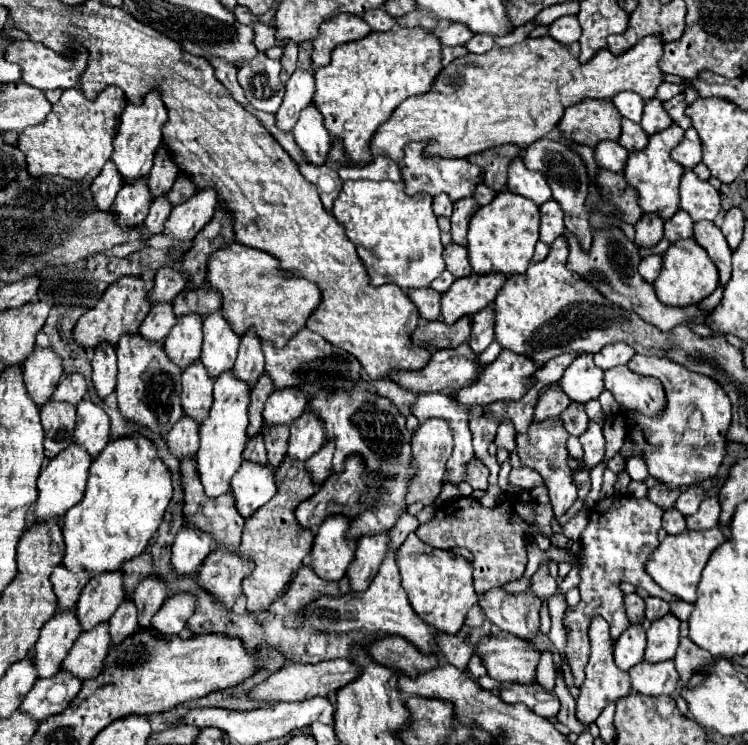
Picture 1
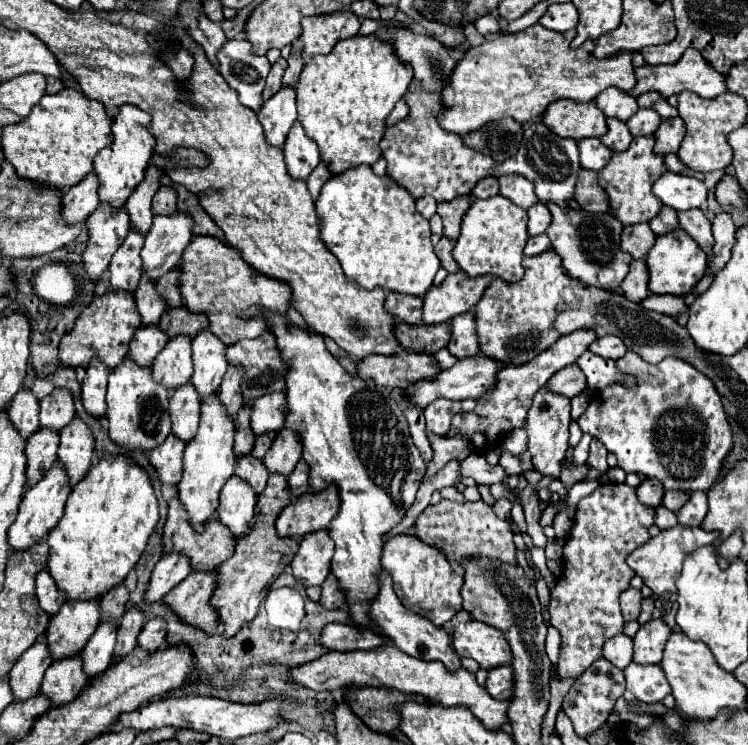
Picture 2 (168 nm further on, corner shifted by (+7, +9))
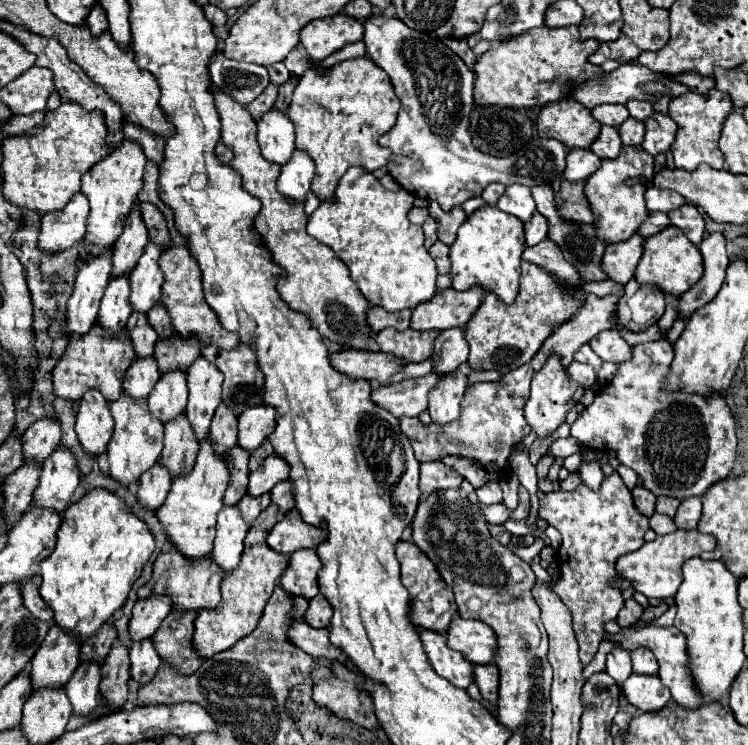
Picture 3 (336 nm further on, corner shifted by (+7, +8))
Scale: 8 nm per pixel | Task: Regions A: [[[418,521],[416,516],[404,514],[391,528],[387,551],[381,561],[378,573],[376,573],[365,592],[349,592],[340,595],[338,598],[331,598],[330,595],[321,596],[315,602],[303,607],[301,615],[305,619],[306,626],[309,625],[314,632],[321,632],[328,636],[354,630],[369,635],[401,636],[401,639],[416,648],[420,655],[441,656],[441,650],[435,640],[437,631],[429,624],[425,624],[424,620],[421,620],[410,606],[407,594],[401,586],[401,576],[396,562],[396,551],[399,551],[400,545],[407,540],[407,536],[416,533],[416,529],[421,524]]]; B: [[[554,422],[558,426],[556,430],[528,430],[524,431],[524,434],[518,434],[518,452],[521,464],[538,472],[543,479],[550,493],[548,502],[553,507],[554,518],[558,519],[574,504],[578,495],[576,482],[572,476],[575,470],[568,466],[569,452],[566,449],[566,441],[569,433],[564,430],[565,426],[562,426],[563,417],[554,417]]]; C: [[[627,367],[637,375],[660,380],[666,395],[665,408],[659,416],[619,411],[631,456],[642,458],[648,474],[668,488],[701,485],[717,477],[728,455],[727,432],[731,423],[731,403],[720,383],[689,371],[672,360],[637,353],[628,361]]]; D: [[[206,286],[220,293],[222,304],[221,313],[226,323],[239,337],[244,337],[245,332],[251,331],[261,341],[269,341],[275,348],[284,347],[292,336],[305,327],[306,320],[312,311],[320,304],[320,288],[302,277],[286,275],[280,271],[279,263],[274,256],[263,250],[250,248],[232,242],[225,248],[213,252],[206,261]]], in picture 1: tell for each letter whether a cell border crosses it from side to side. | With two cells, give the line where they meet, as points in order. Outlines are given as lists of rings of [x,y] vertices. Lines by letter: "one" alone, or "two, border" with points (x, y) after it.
A: one
B: one
C: one
D: one

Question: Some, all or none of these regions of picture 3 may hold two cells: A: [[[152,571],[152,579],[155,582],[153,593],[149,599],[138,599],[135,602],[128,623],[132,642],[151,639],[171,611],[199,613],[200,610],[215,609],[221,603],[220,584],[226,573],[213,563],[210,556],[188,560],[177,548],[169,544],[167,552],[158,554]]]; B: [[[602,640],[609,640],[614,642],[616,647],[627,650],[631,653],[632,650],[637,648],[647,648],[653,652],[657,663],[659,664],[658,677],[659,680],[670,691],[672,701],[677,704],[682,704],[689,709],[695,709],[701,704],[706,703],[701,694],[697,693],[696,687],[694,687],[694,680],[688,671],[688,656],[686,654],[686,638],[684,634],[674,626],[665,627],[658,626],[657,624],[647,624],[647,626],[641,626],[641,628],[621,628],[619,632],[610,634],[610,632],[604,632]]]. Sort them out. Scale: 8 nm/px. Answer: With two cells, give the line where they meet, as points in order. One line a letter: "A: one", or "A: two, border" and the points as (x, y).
A: two, border (152, 594), (163, 594), (166, 596), (169, 599), (172, 610)
B: one

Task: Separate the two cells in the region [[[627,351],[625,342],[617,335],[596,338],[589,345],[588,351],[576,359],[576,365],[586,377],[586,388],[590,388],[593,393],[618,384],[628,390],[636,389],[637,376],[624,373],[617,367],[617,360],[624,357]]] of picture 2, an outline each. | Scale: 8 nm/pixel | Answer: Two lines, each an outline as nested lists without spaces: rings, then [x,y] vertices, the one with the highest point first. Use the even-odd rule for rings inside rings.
[[[604,335],[604,337],[596,338],[589,345],[588,350],[594,355],[616,360],[624,357],[628,351],[625,342],[617,335]]]
[[[588,350],[576,359],[576,365],[586,377],[586,388],[590,388],[593,393],[603,391],[610,385],[620,384],[628,390],[634,390],[638,386],[637,376],[620,371],[616,359],[600,357]]]

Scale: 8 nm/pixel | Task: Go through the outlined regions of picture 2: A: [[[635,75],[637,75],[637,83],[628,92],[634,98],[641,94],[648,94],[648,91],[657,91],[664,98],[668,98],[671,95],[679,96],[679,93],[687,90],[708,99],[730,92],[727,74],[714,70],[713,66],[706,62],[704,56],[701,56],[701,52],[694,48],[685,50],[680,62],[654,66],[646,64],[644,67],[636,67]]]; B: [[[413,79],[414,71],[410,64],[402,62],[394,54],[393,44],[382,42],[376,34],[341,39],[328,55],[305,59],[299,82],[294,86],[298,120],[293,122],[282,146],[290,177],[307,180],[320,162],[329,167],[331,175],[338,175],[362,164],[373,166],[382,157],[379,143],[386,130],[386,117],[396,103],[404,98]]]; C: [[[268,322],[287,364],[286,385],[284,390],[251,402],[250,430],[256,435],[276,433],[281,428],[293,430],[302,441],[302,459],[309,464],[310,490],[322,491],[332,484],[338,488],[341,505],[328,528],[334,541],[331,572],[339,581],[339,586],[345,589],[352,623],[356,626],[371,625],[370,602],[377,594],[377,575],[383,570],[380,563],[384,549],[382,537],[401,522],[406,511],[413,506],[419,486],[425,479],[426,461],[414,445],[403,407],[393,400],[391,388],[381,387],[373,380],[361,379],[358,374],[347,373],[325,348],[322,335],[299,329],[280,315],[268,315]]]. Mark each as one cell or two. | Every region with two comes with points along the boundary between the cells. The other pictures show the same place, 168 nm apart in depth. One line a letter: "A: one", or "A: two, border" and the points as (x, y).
A: one
B: two, border (298, 119), (304, 132), (316, 143), (321, 161)
C: two, border (284, 390), (285, 405), (287, 407), (284, 420), (285, 427)

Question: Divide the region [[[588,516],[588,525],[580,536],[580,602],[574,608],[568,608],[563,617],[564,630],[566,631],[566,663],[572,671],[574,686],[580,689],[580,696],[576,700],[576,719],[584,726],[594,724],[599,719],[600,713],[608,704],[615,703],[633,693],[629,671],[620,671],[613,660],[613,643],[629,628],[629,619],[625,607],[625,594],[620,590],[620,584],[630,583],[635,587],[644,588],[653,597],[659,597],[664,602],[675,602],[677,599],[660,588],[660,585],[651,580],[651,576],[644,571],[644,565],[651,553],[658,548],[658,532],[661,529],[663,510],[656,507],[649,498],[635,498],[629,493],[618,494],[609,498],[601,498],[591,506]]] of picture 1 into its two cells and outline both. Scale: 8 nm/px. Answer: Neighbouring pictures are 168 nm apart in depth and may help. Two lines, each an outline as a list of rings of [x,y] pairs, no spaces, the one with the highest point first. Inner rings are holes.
[[[629,493],[618,494],[609,498],[601,498],[591,506],[588,525],[580,536],[580,602],[574,608],[568,608],[563,617],[566,631],[566,663],[572,671],[574,686],[580,688],[585,680],[585,669],[591,655],[588,631],[592,619],[601,616],[608,622],[610,638],[614,643],[618,637],[629,628],[629,619],[625,607],[625,594],[620,590],[620,584],[630,583],[635,587],[644,588],[653,597],[659,597],[664,602],[675,602],[677,599],[660,588],[644,571],[644,565],[651,553],[658,548],[658,532],[661,529],[663,510],[656,507],[649,498],[635,498]]]
[[[598,616],[592,619],[588,637],[591,646],[591,655],[585,669],[585,680],[580,686],[580,696],[576,700],[576,719],[584,726],[594,724],[600,713],[608,704],[615,703],[633,693],[629,671],[620,671],[613,660],[613,642],[610,638],[610,628],[606,620]]]

